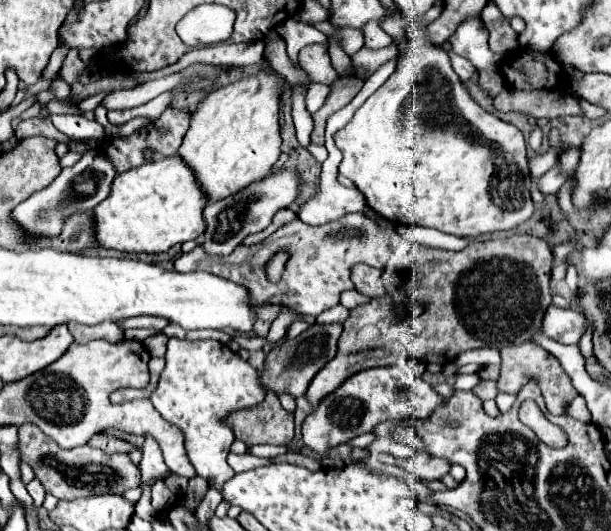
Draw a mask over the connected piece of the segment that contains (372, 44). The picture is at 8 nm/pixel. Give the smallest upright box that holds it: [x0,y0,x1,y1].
[362,21,392,51]

